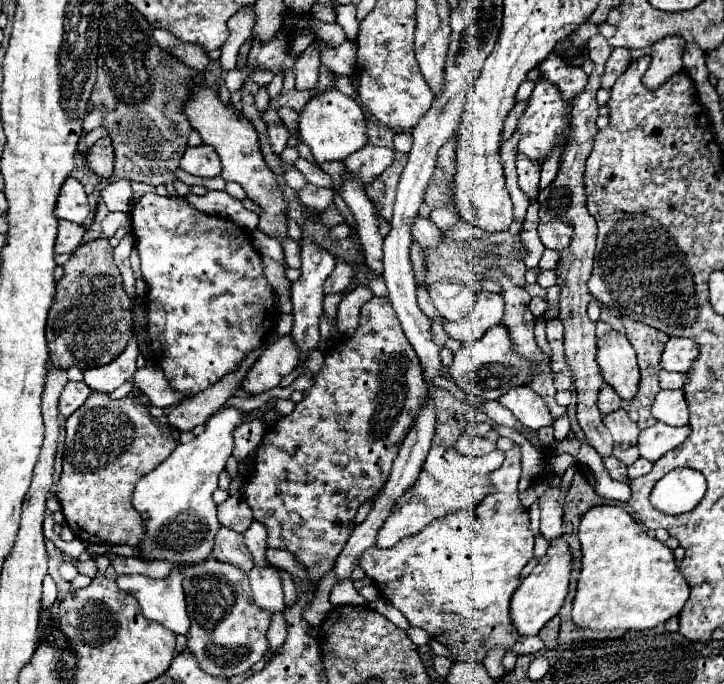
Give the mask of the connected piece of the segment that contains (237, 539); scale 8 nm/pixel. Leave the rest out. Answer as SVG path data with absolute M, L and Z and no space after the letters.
M221 527L217 531L213 557L219 561L227 561L245 573L251 571L253 567L253 559L251 559L251 553L247 551L247 545L243 543L243 535L227 527Z

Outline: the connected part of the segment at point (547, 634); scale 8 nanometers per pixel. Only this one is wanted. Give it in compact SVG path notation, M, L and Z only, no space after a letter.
M555 615L555 617L539 631L539 637L543 639L543 643L545 643L547 649L551 649L551 647L557 645L557 633L559 633L559 617Z

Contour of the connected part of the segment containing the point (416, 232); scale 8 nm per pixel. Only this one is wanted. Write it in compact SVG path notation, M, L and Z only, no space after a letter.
M417 215L415 223L411 223L411 237L421 245L421 247L435 247L443 241L439 237L439 227L435 227L429 219Z

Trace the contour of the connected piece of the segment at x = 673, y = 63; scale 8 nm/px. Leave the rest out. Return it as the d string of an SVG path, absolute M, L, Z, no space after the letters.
M669 35L667 39L661 39L651 47L651 67L643 77L643 83L651 89L659 87L665 79L669 79L673 73L679 73L683 69L681 57L683 57L685 43L679 35Z

